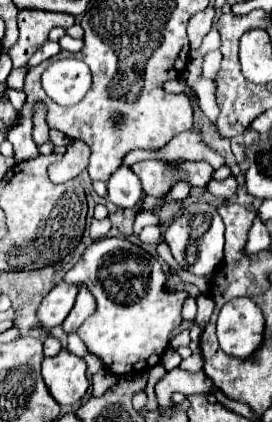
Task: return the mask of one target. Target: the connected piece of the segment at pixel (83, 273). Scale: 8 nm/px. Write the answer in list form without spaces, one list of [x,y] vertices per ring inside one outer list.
[[[92,243],[80,257],[80,261],[74,265],[72,271],[66,273],[64,281],[82,285],[86,283],[92,291],[98,311],[88,319],[80,329],[80,339],[88,345],[88,351],[98,355],[102,363],[114,373],[114,375],[128,375],[128,373],[140,373],[148,371],[150,367],[158,365],[162,359],[162,353],[166,351],[172,331],[180,327],[182,323],[182,305],[190,297],[188,291],[168,291],[166,287],[166,275],[162,271],[162,265],[142,247],[134,243]]]

